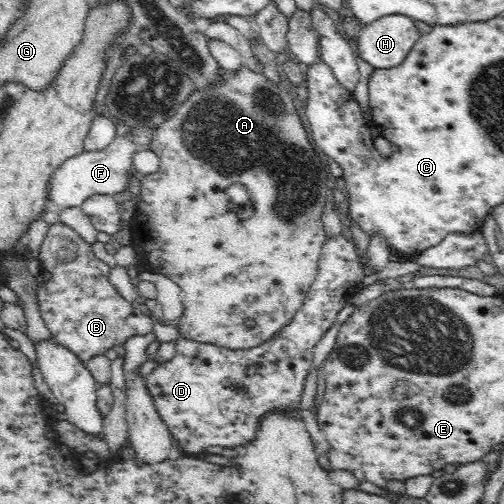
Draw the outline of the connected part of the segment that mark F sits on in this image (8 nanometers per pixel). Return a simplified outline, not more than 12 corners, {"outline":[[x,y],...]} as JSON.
{"outline":[[146,126],[101,151],[66,158],[49,180],[60,210],[130,182],[132,156],[147,146]]}

